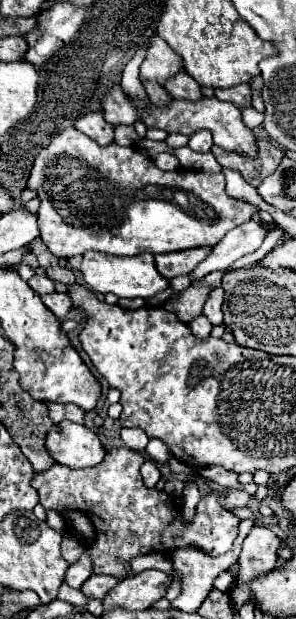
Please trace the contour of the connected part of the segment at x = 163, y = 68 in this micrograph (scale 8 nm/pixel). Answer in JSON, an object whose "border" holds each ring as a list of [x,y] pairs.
{"border":[[[155,36],[147,50],[147,58],[141,64],[141,78],[161,84],[181,70],[183,60],[159,36]]]}

